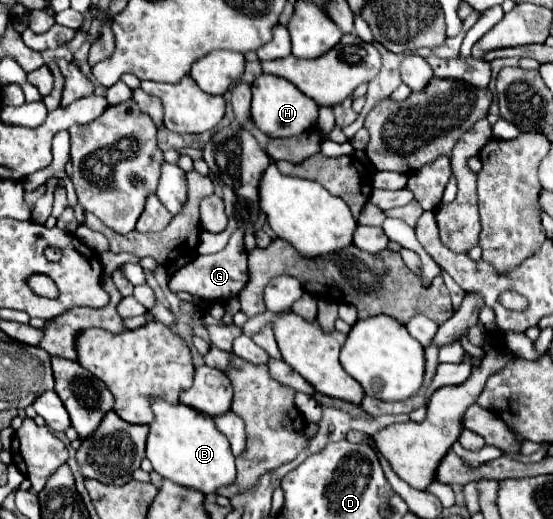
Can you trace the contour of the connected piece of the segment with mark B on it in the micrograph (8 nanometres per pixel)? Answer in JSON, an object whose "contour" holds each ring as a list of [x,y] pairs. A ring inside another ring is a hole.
{"contour":[[[162,398],[152,400],[152,410],[156,418],[150,424],[146,458],[162,478],[186,488],[196,488],[202,494],[216,494],[218,488],[236,480],[236,466],[228,448],[228,438],[216,428],[210,416],[196,412],[186,404],[170,404]]]}

